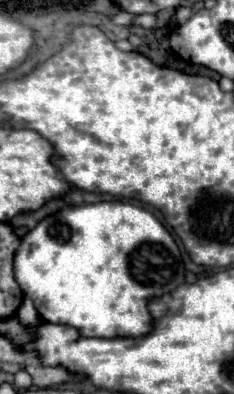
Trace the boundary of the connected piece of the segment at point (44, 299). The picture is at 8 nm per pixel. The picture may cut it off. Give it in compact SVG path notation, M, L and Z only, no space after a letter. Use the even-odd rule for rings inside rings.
M98 202L70 206L46 216L16 250L16 282L32 298L42 320L72 326L80 336L116 338L146 336L154 330L148 304L184 284L184 262L180 250L156 216L140 206L124 202Z

